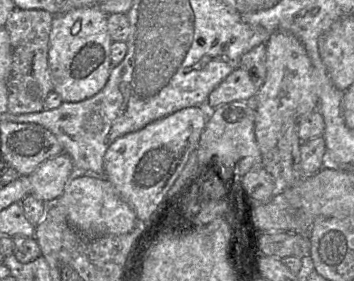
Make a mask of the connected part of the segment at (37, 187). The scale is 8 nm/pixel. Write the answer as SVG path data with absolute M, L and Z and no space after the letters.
M61 154L42 162L29 175L30 194L46 204L53 204L62 195L67 183L76 174L72 159Z

